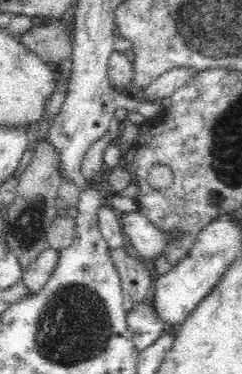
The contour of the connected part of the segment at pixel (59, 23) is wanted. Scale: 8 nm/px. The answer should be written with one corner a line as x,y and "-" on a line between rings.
49,17
42,24
20,34
20,41
41,60
55,68
72,58
73,18
63,21
61,17

